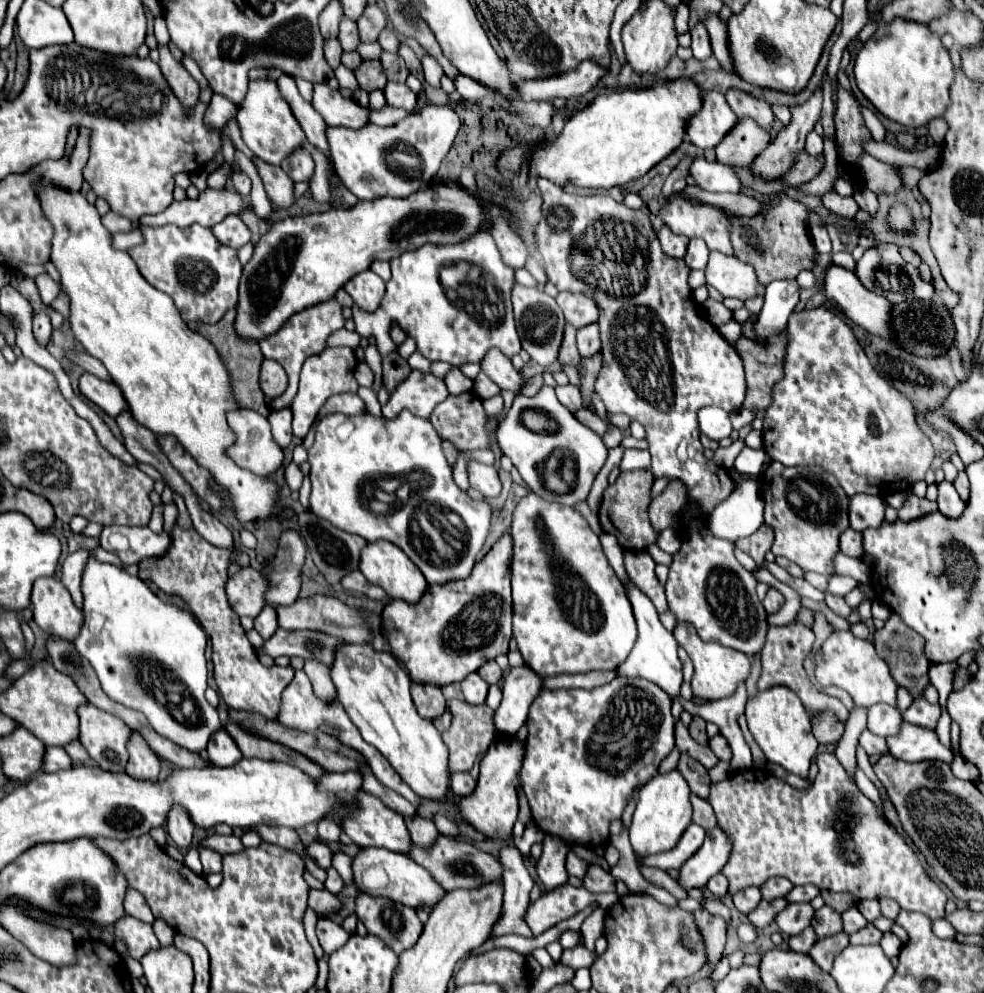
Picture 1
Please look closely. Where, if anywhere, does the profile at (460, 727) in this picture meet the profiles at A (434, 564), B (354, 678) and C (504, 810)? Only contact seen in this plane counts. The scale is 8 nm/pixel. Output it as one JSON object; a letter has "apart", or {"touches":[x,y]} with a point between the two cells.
{"A":"apart","B":{"touches":[448,753]},"C":{"touches":[490,745]}}

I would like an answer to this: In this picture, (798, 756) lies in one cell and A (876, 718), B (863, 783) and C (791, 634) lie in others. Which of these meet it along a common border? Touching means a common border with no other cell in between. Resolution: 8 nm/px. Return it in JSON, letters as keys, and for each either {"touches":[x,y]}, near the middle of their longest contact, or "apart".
{"A":"apart","B":"apart","C":{"touches":[793,693]}}

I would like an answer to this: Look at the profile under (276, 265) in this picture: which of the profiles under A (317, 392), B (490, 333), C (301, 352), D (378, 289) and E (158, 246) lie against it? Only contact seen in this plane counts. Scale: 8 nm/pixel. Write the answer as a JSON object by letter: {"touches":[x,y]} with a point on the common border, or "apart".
{"A":"apart","B":{"touches":[435,243]},"C":{"touches":[295,314]},"D":{"touches":[354,275]},"E":{"touches":[238,285]}}

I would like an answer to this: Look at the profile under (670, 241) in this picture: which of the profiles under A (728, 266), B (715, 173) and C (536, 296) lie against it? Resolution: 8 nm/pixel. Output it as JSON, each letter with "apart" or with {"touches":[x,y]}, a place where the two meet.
{"A":"apart","B":"apart","C":"apart"}

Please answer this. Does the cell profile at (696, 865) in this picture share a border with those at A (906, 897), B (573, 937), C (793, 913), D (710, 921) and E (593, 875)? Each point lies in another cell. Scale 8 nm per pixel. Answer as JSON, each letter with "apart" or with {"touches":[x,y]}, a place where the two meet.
{"A":{"touches":[729,845]},"B":"apart","C":"apart","D":"apart","E":"apart"}

